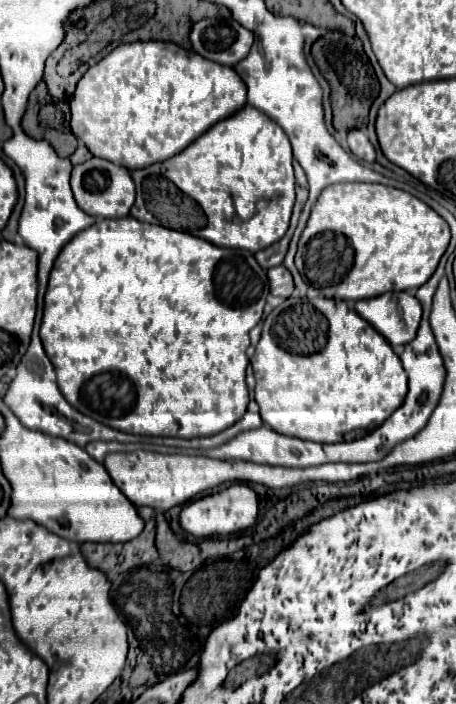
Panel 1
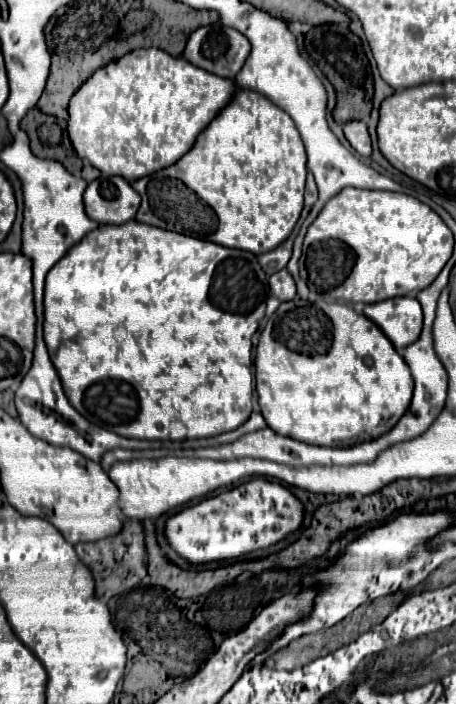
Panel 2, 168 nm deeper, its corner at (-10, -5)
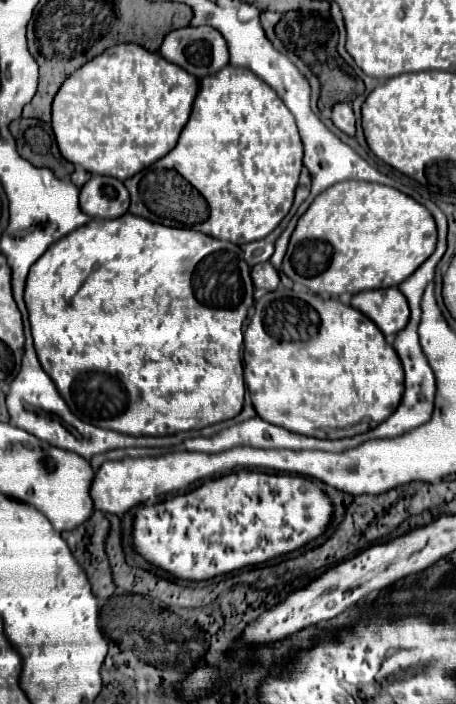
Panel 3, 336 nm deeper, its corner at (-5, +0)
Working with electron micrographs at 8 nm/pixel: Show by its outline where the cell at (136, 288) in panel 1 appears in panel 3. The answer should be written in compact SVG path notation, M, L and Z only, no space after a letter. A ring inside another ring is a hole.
M125 213L117 219L91 219L81 229L69 233L49 247L49 253L33 265L29 271L29 281L25 287L25 303L29 309L31 333L35 341L35 351L45 373L53 379L57 391L69 405L69 409L81 417L85 423L97 425L101 429L119 431L125 435L175 435L179 431L191 431L193 427L215 425L227 419L233 419L243 409L243 321L249 307L253 307L253 281L251 269L243 259L241 247L229 241L221 241L197 231L171 229L151 221L145 221L137 215Z

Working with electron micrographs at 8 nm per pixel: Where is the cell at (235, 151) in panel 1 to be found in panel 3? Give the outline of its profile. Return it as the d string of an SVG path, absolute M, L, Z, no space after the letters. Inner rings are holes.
M227 65L213 77L203 77L189 123L175 149L125 181L131 193L129 213L159 225L193 229L235 245L267 237L293 205L293 195L303 168L303 144L295 119L277 93L249 69Z

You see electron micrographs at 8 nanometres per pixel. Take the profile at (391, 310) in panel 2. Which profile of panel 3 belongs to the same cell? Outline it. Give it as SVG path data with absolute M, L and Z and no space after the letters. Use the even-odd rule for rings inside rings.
M397 287L357 293L351 299L351 307L365 313L387 337L387 343L395 341L395 335L409 323L409 303Z

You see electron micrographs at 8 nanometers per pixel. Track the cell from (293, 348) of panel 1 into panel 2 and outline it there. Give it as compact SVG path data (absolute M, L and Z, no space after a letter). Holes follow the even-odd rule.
M294 298L282 302L268 318L256 346L256 392L266 424L288 438L316 446L352 446L386 434L406 412L412 400L408 364L394 350L382 330L348 304L308 302Z

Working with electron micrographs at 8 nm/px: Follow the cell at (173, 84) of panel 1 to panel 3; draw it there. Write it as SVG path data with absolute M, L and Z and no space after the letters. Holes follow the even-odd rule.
M137 43L109 47L61 85L53 101L53 133L61 155L97 175L127 179L165 157L189 121L199 79Z

